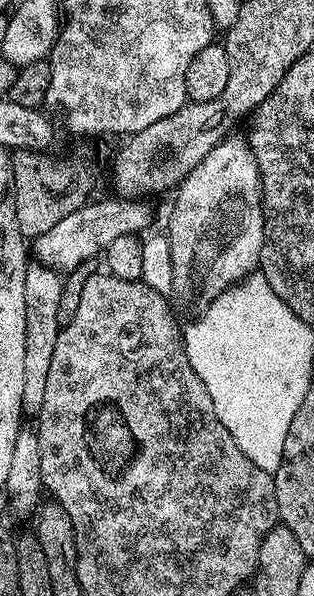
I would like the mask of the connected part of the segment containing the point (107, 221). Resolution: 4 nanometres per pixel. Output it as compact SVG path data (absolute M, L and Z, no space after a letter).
M118 196L122 198L106 198L103 202L87 201L76 212L64 216L56 228L48 228L38 238L33 239L32 254L43 266L51 266L59 272L75 270L80 264L97 259L119 236L129 234L141 235L153 220L154 214L150 211L149 201L139 200L134 196Z

